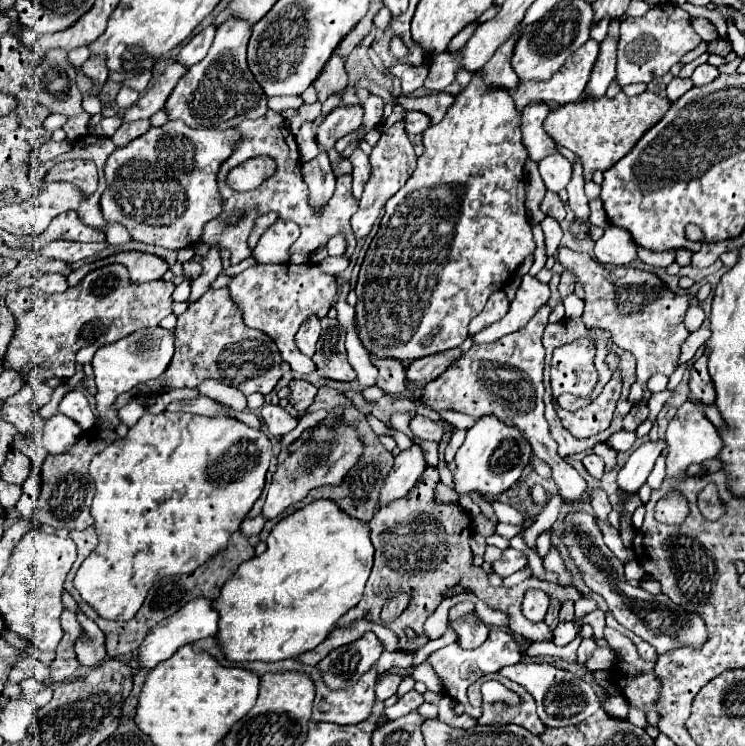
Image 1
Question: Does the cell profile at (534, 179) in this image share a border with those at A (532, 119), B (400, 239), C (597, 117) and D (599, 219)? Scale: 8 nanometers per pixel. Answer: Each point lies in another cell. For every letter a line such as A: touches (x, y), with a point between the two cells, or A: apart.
A: touches (533, 159)
B: touches (525, 192)
C: apart
D: apart

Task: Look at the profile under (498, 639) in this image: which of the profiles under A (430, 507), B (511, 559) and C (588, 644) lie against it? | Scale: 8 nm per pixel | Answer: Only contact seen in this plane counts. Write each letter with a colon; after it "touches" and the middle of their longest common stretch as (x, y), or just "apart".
A: touches (510, 632)
B: apart
C: apart

